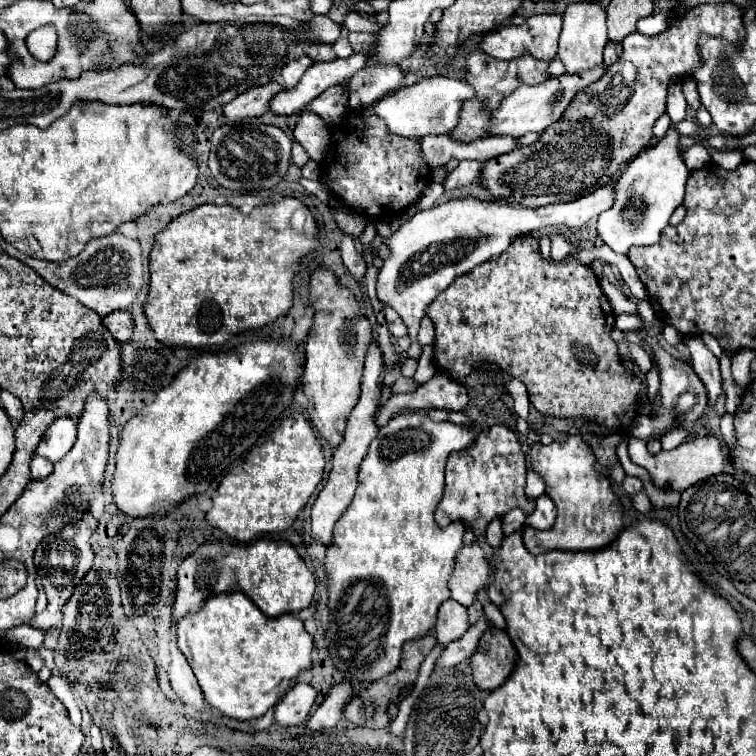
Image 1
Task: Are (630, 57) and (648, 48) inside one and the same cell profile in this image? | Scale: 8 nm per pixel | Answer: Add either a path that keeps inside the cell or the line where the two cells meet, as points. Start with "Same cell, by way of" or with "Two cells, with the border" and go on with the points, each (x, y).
Same cell, by way of (639, 56)

